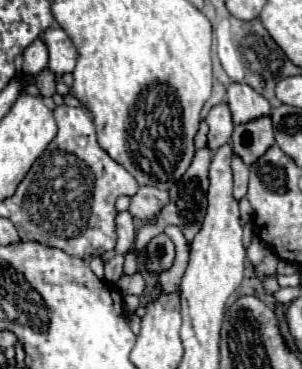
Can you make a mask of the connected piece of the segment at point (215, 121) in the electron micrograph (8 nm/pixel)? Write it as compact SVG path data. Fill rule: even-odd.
M226 102L218 104L218 106L212 106L208 116L206 116L206 122L210 126L210 132L208 132L208 146L212 152L216 152L222 144L228 144L230 142L230 136L234 132L234 122L232 122L232 112L228 108Z

